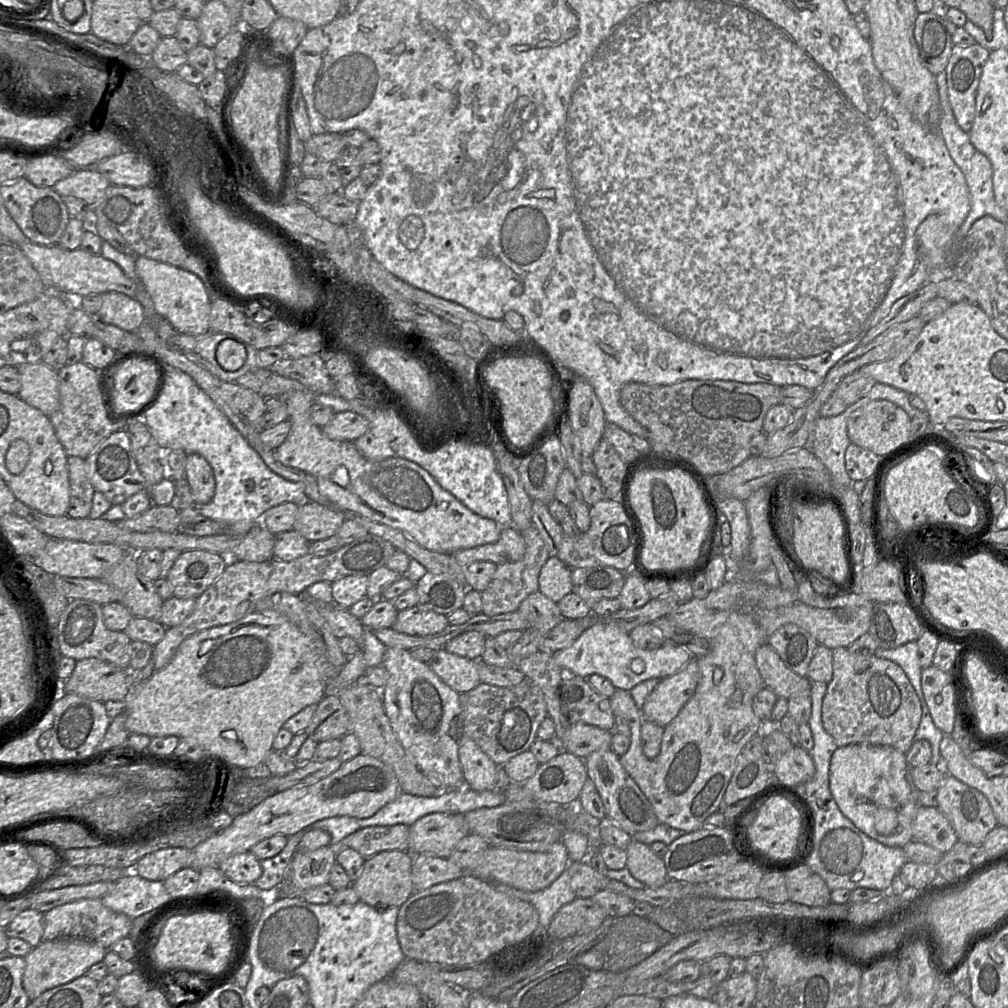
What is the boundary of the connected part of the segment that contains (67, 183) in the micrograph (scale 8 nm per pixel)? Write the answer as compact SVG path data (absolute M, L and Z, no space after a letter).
M80 168L53 188L61 197L76 197L92 207L103 198L109 186L109 180L96 168Z

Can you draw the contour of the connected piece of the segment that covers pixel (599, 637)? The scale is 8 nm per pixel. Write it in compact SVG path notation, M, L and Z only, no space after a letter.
M595 623L586 629L574 643L553 653L555 663L569 676L587 679L592 674L607 678L616 689L630 691L640 682L651 678L663 679L684 668L691 654L673 645L661 645L655 650L643 650L634 646L629 633L618 626Z

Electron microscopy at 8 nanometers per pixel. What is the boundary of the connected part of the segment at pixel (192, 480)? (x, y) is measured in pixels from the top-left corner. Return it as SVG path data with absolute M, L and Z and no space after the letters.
M187 454L185 477L196 506L203 506L212 500L215 494L214 472L203 456Z

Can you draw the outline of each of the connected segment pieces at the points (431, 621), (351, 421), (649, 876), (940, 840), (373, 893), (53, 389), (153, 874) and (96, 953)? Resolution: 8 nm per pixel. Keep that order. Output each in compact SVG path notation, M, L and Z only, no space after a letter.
M415 606L399 611L391 628L409 636L430 636L443 631L448 625L447 616Z
M343 411L337 412L321 429L329 439L354 442L363 436L368 428L369 422L365 417L355 412Z
M633 839L627 845L626 868L630 874L647 887L660 887L669 879L663 859L649 845Z
M919 805L912 821L913 839L932 846L942 853L958 841L946 816L938 807Z
M382 851L365 859L360 876L352 883L360 901L375 908L401 907L414 893L412 864L414 856L407 851Z
M42 361L17 368L21 378L19 398L50 417L60 404L58 372Z
M171 847L145 855L138 860L132 871L150 881L165 881L188 866L191 866L191 851L181 847Z
M58 938L51 941L41 941L24 957L23 988L29 1000L36 999L49 989L86 975L91 966L104 960L107 951L108 949L101 944L87 939Z

